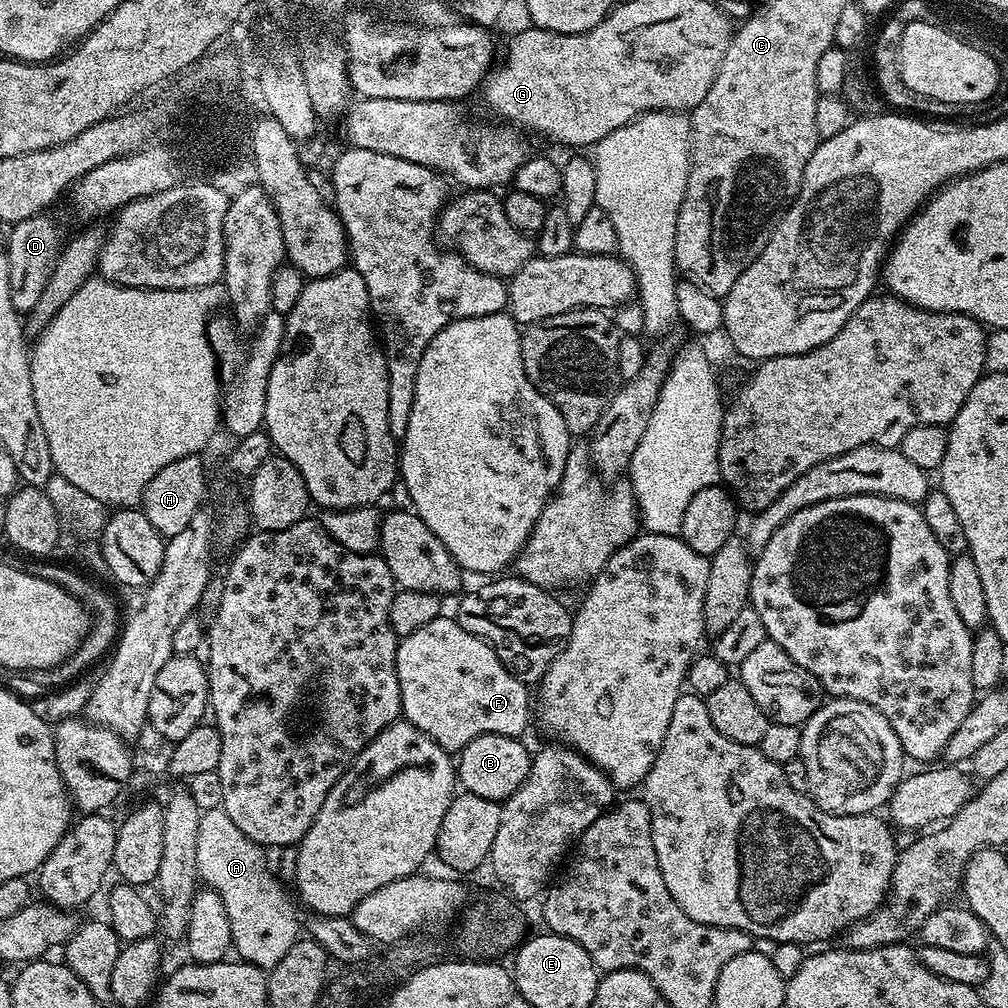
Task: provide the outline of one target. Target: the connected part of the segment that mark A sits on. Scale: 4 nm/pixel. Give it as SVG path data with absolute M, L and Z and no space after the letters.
M222 810L205 811L201 815L197 848L199 879L216 891L226 905L235 955L240 955L237 957L245 963L268 972L282 962L290 947L296 944L302 924L296 918L296 908L291 898L272 877L264 852L265 849L246 838L246 834L242 834L242 830L238 830Z

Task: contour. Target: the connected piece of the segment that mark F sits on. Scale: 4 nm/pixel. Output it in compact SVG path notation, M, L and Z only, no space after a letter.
M451 615L434 617L426 626L407 633L396 646L396 669L402 702L403 719L413 724L422 734L428 735L449 754L474 742L482 734L502 734L523 737L528 728L529 685L519 680L498 658L498 654L484 640L462 630Z

